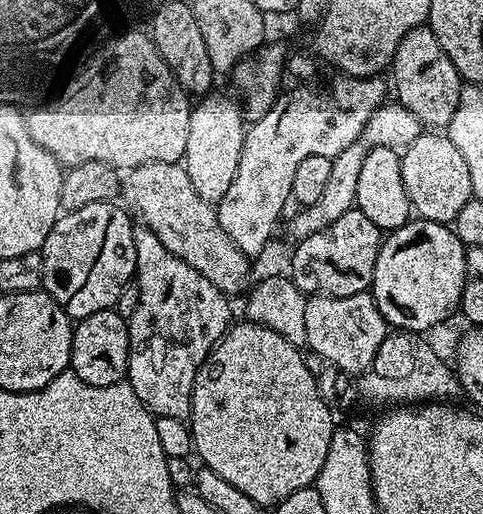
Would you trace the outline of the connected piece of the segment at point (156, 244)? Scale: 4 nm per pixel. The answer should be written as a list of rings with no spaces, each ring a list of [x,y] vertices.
[[[138,226],[133,232],[135,237],[135,261],[137,274],[135,282],[139,289],[139,305],[135,305],[135,313],[129,320],[129,374],[127,381],[131,389],[135,389],[135,397],[156,418],[173,417],[188,420],[193,404],[193,386],[197,370],[203,365],[206,357],[213,352],[214,345],[219,342],[231,326],[234,318],[229,308],[230,300],[224,291],[219,290],[203,273],[191,269],[187,261],[175,257],[171,249],[163,246],[163,241],[155,237],[155,233],[146,227]]]

